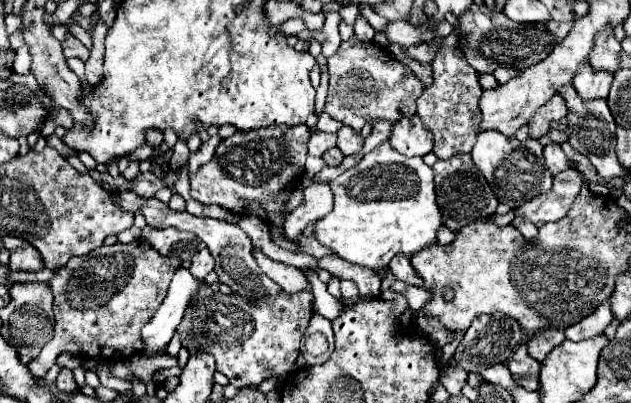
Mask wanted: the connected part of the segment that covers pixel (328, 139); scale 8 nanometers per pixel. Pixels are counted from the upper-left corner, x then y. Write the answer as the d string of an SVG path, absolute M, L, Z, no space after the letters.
M317 130L309 140L309 156L323 156L335 144L337 144L337 134L327 134Z

